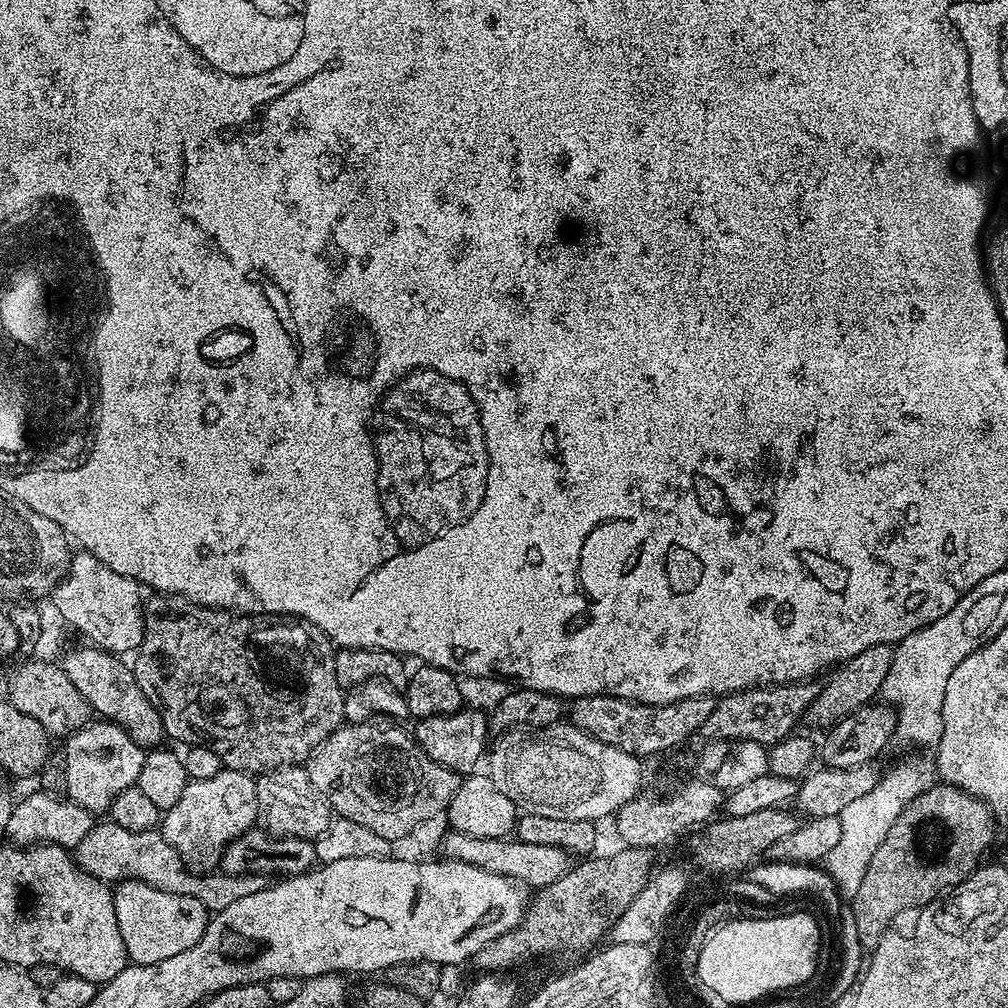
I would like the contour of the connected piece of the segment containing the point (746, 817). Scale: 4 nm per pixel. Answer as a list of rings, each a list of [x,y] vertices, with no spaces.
[[[781,807],[767,808],[757,810],[754,814],[725,815],[723,818],[717,818],[704,828],[703,840],[691,850],[691,854],[717,870],[730,868],[737,874],[743,873],[749,866],[755,865],[768,852],[770,846],[778,842],[778,838],[794,834],[798,826],[798,820],[795,820],[797,817],[791,811],[790,813],[784,811],[786,810]]]

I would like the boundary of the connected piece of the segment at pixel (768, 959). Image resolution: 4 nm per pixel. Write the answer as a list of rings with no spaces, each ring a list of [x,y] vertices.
[[[788,912],[785,916],[764,916],[751,923],[734,923],[704,949],[701,972],[704,980],[722,996],[751,1005],[751,996],[770,988],[784,987],[804,979],[820,956],[820,928],[808,912]]]

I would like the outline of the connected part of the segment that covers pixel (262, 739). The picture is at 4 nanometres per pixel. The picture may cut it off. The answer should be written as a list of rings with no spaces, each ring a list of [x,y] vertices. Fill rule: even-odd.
[[[152,594],[143,601],[144,606],[144,637],[139,648],[136,649],[130,660],[130,667],[134,678],[138,678],[138,686],[142,686],[142,694],[150,698],[154,710],[162,718],[165,737],[173,736],[181,740],[181,745],[205,744],[224,763],[225,768],[233,768],[239,772],[259,774],[278,770],[282,766],[291,764],[303,765],[308,756],[334,730],[338,730],[345,723],[344,700],[345,689],[340,687],[338,674],[334,674],[334,662],[337,649],[334,647],[328,635],[318,626],[314,626],[308,620],[301,620],[299,616],[274,616],[271,614],[233,614],[227,608],[206,608],[202,604],[195,604],[193,600],[186,600],[182,596],[170,596],[167,594]]]

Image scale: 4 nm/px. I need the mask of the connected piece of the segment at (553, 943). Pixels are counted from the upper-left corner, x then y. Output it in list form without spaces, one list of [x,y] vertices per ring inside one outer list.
[[[624,846],[621,849],[621,852],[612,852],[609,856],[596,854],[581,859],[573,863],[558,882],[550,882],[550,886],[539,889],[533,895],[536,897],[527,901],[518,926],[502,934],[502,938],[494,938],[490,946],[482,946],[474,957],[474,964],[485,973],[500,974],[527,960],[583,961],[601,943],[599,940],[611,933],[626,906],[638,898],[645,869],[649,869],[650,848]]]

